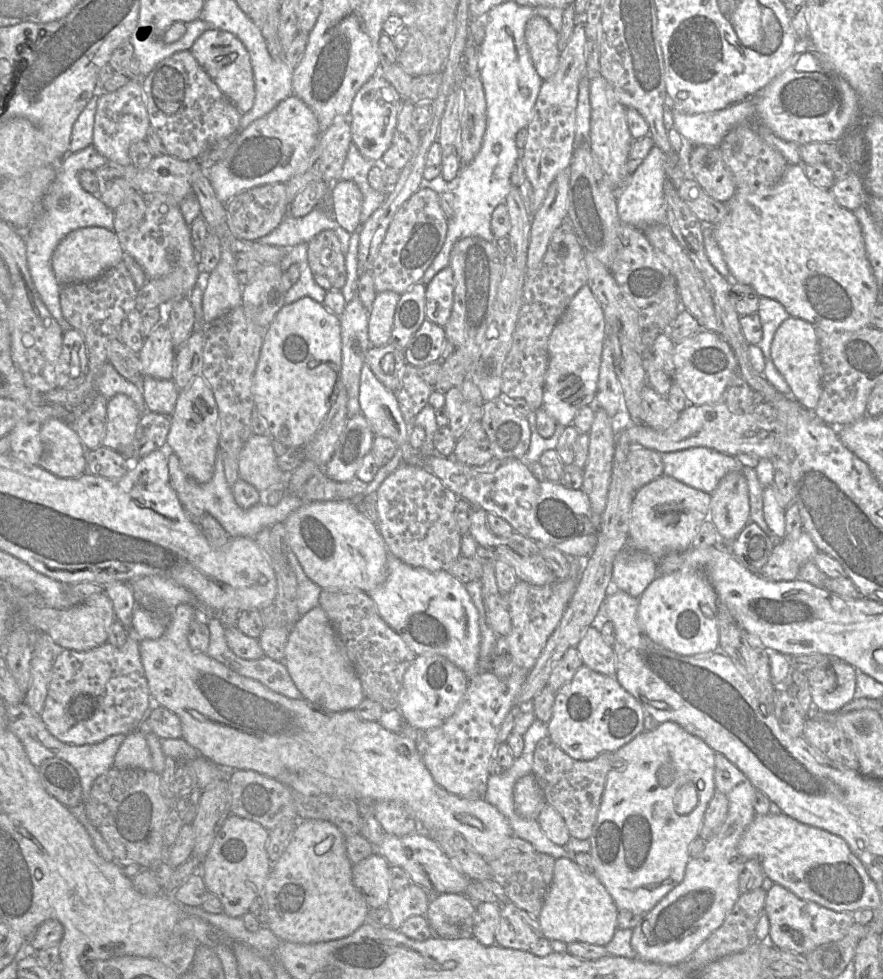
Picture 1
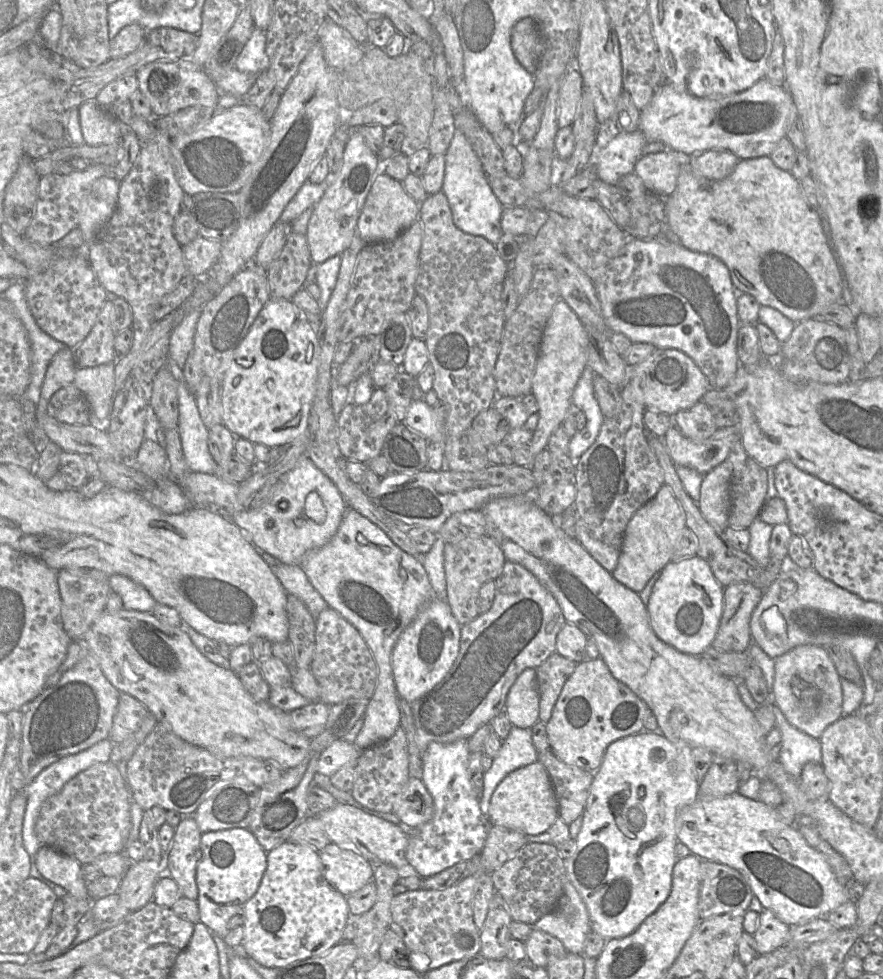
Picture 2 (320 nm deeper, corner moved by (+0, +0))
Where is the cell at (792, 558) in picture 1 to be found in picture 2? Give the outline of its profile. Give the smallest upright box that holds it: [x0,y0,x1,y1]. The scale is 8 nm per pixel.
[712,582,764,652]

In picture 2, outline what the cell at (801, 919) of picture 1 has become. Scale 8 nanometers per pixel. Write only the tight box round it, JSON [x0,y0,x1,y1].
[753,909,790,954]

